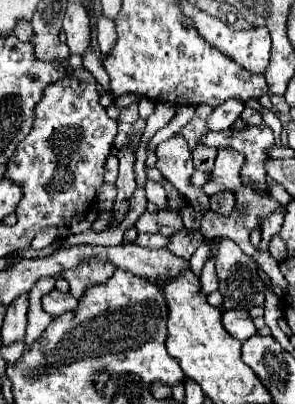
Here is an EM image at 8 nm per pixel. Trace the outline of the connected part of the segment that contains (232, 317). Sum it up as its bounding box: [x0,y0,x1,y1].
[221,309,257,341]

